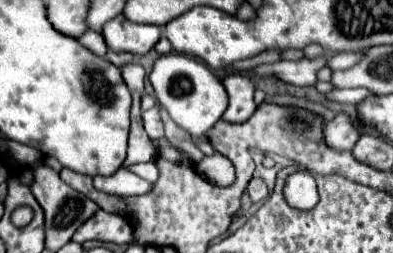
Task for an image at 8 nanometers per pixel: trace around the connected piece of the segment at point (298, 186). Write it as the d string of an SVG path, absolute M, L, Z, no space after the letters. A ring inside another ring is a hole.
M305 171L305 181L303 181L303 175L299 173L299 179L293 175L287 177L287 185L285 185L285 197L289 199L287 203L291 207L297 207L301 210L311 210L319 201L318 188L315 181L315 177ZM295 193L295 195L291 195Z

